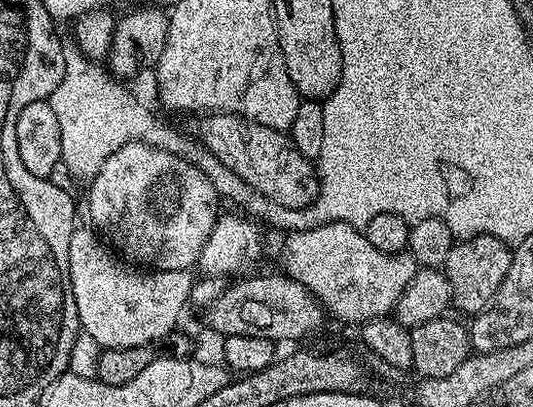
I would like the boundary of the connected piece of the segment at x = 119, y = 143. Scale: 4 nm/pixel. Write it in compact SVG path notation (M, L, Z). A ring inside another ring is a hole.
M66 46L63 54L65 75L48 101L60 124L61 163L64 170L67 169L79 179L90 181L113 151L135 141L144 142L174 157L182 157L187 164L198 164L199 169L206 173L218 168L216 157L196 136L189 136L157 119L147 106L121 86L124 84L112 79L105 71L105 74L99 71L99 67L76 46Z

